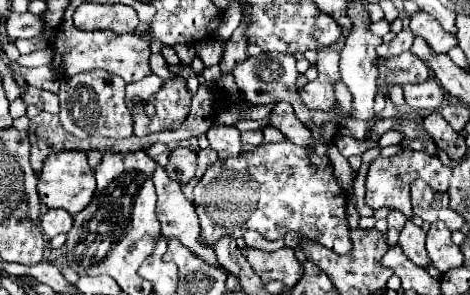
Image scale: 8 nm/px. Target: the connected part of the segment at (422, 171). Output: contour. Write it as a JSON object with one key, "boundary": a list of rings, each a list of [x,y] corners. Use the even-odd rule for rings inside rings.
{"boundary":[[[401,151],[389,159],[377,157],[369,171],[367,171],[367,183],[365,183],[365,203],[371,209],[381,207],[393,207],[401,211],[407,218],[413,217],[410,186],[415,179],[423,179],[427,185],[431,185],[435,191],[447,191],[451,167],[445,167],[437,155],[427,155],[425,151]]]}

